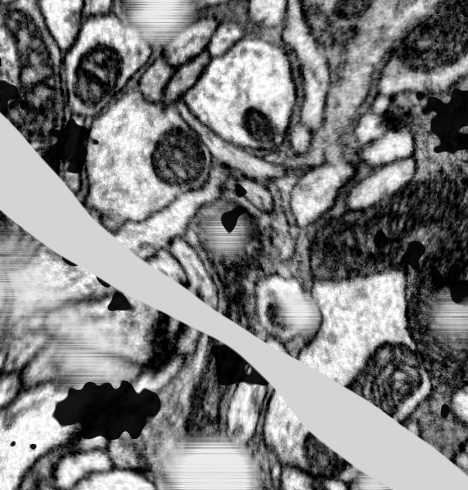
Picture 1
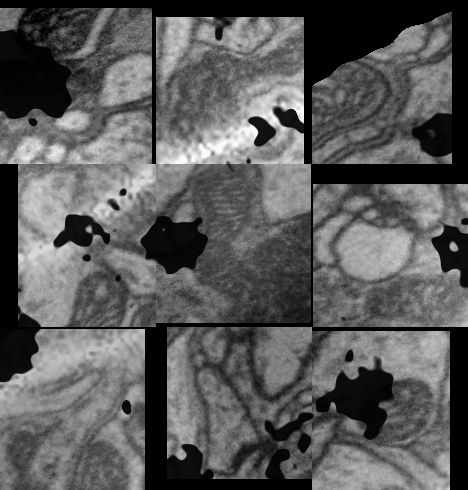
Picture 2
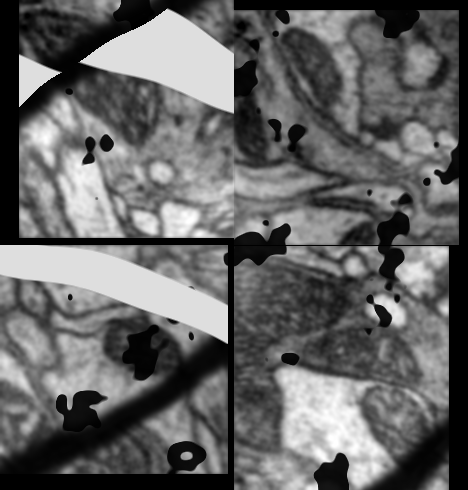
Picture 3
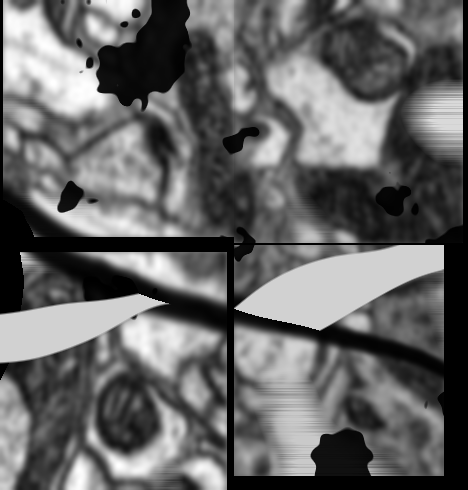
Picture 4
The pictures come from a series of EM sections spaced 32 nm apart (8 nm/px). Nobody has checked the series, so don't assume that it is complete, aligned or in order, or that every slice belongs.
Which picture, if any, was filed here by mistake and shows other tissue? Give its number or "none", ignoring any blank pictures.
none

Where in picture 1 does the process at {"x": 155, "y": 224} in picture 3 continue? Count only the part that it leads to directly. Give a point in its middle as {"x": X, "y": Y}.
{"x": 71, "y": 466}

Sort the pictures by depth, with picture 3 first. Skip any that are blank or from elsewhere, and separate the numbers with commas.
3, 4, 1, 2

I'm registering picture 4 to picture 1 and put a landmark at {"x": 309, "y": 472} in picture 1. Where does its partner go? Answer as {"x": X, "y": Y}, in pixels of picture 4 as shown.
{"x": 315, "y": 23}

